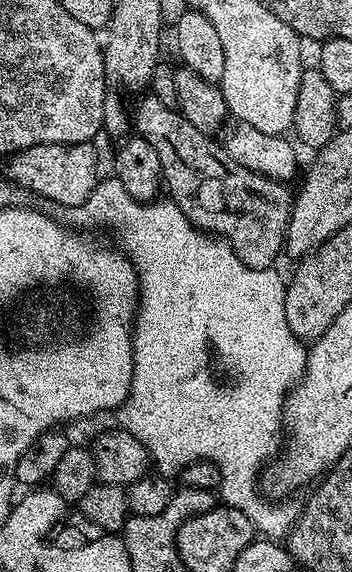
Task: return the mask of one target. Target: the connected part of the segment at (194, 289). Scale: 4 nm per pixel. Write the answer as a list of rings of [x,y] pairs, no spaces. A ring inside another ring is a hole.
[[[114,176],[104,177],[95,183],[93,192],[79,206],[70,207],[69,214],[76,227],[83,226],[112,226],[119,233],[118,245],[123,254],[131,259],[131,262],[139,271],[141,283],[141,293],[137,299],[137,309],[133,323],[133,333],[131,336],[131,347],[133,348],[133,380],[131,381],[131,391],[127,393],[127,399],[117,411],[119,417],[118,425],[127,430],[137,440],[143,442],[150,461],[159,470],[179,470],[182,466],[187,466],[191,458],[208,458],[215,462],[219,469],[218,493],[226,505],[237,508],[249,516],[249,520],[254,524],[256,531],[267,540],[283,540],[291,532],[291,527],[295,525],[295,519],[299,517],[300,507],[294,506],[291,500],[272,500],[264,496],[257,489],[257,479],[261,471],[268,465],[269,460],[274,459],[281,450],[281,439],[285,434],[283,425],[283,403],[292,386],[303,377],[307,367],[307,350],[304,343],[296,338],[295,333],[289,328],[289,320],[285,320],[285,292],[287,282],[278,274],[278,269],[258,270],[245,264],[237,256],[237,252],[228,242],[224,242],[218,236],[212,236],[204,231],[198,230],[195,225],[177,208],[177,204],[170,200],[152,200],[150,202],[138,202],[133,200],[129,192],[125,192],[125,184]]]

